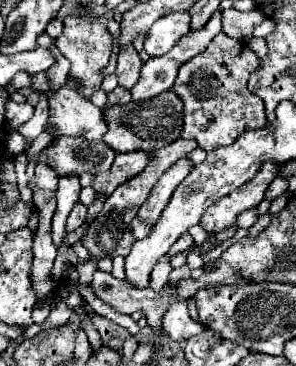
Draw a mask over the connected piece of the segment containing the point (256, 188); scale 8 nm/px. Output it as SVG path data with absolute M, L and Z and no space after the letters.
M266 162L266 166L262 166L256 178L252 178L238 190L230 192L226 198L220 198L218 202L210 204L206 210L206 216L202 216L200 220L200 226L212 234L222 232L224 228L232 226L240 212L254 208L264 200L264 194L270 188L276 174L278 174L278 164Z

